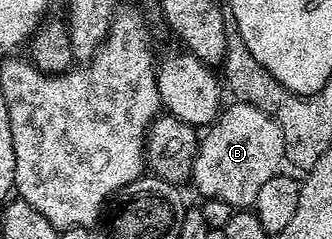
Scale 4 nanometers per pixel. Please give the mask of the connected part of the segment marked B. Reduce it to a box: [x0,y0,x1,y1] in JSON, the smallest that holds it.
[191,102,285,210]

